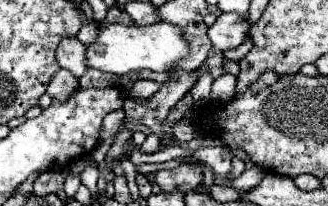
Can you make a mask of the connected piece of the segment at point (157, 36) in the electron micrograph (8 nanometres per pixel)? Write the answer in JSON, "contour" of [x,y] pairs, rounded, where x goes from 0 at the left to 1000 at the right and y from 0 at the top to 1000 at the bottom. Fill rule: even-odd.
{"contour":[[[335,117],[329,136],[305,136],[299,184],[262,233],[262,311],[274,330],[335,350],[335,359],[384,359],[396,340],[463,340],[463,350],[524,350],[530,320],[579,262],[579,223],[555,175],[555,146],[537,117],[470,117],[470,126],[372,126]]]}

